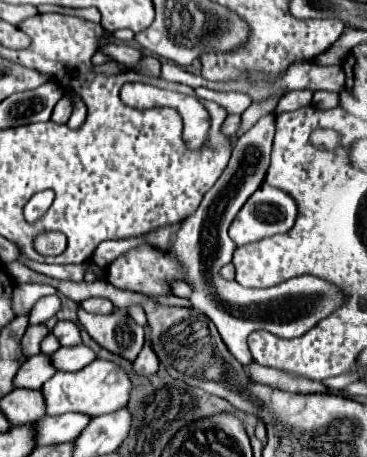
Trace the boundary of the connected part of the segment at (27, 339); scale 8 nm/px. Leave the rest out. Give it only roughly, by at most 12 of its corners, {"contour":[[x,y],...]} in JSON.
{"contour":[[29,325],[21,337],[21,353],[33,357],[47,335],[45,325]]}

